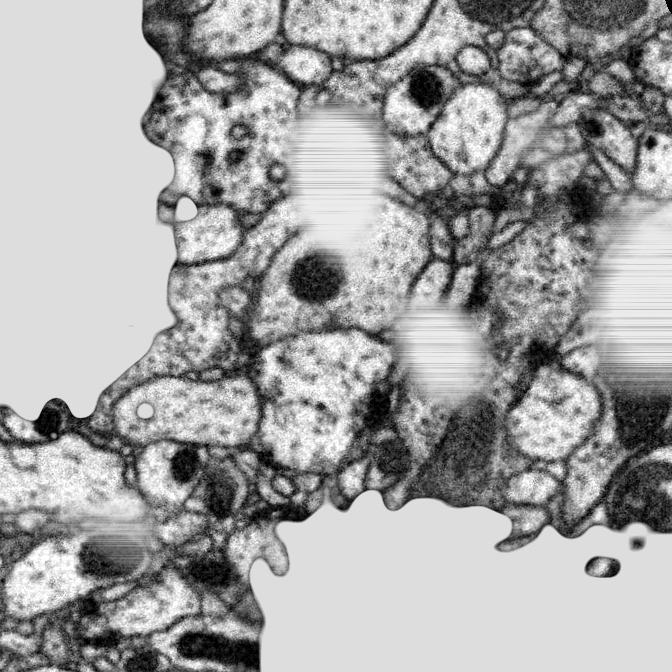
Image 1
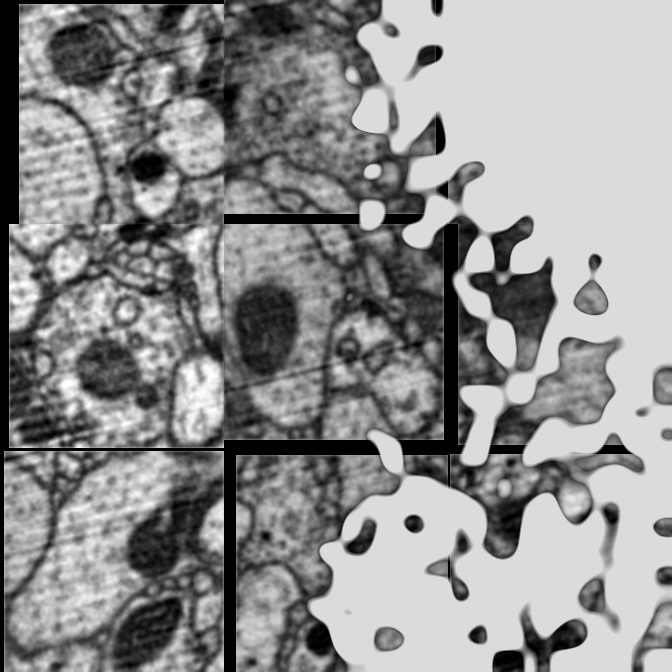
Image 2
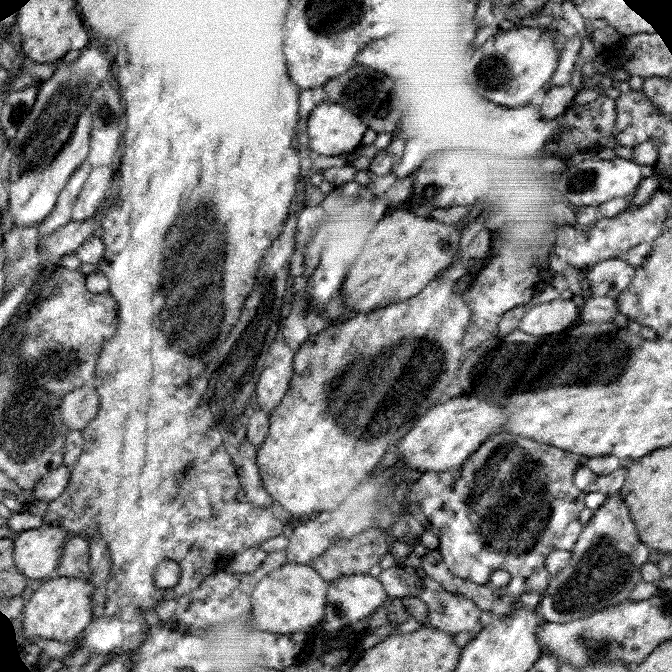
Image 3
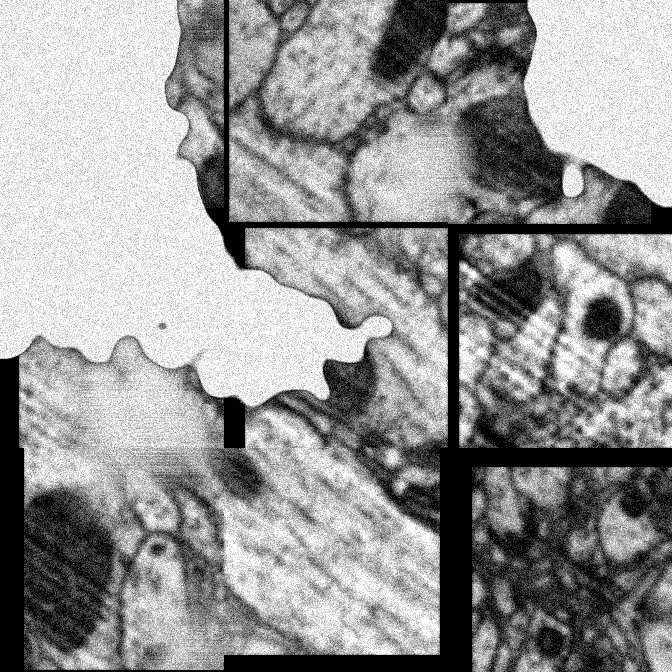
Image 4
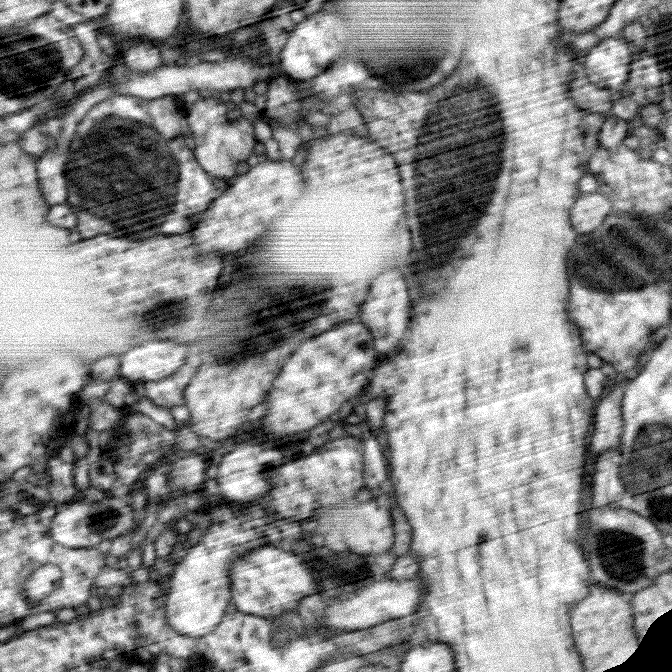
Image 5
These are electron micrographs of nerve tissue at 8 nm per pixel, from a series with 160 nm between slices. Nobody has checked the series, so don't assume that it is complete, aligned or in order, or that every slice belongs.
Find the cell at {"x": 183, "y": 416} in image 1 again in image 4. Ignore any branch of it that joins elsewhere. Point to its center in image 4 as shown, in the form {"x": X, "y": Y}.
{"x": 156, "y": 619}

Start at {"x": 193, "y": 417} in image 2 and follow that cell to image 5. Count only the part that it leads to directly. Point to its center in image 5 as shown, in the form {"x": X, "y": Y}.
{"x": 235, "y": 222}

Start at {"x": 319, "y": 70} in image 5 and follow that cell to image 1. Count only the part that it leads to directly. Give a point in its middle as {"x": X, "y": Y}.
{"x": 465, "y": 137}

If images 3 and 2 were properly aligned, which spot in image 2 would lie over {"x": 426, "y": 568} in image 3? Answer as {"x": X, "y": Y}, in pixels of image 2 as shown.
{"x": 106, "y": 263}

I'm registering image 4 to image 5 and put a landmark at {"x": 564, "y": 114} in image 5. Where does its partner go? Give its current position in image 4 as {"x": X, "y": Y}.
{"x": 364, "y": 246}

